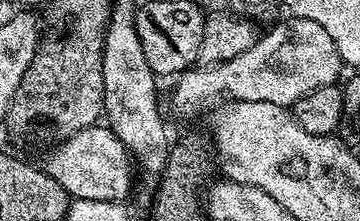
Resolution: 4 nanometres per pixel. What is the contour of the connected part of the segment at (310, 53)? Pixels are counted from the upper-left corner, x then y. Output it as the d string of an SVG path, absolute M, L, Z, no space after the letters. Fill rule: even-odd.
M286 17L283 23L277 23L269 28L271 31L267 35L265 32L254 42L248 53L240 53L240 57L232 57L232 61L198 65L181 72L176 79L178 84L170 95L171 109L180 118L190 119L201 107L213 108L223 97L235 103L272 101L272 105L290 109L308 93L333 86L344 64L322 26L316 25L316 21L293 17Z

